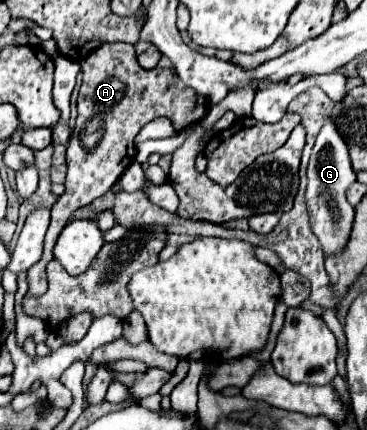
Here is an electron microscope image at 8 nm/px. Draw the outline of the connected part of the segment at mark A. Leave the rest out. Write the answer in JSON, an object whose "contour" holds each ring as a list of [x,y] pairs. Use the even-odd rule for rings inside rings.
{"contour":[[[104,44],[90,52],[82,62],[82,86],[78,96],[78,118],[66,148],[66,190],[52,206],[52,220],[44,238],[42,258],[28,270],[30,290],[28,296],[46,292],[46,264],[52,260],[52,250],[58,234],[66,226],[70,214],[110,190],[112,184],[134,162],[134,138],[136,134],[156,118],[168,118],[176,132],[196,124],[194,110],[198,94],[186,86],[172,66],[158,66],[154,70],[140,68],[132,44]],[[84,142],[94,142],[94,148],[86,148]]]}

